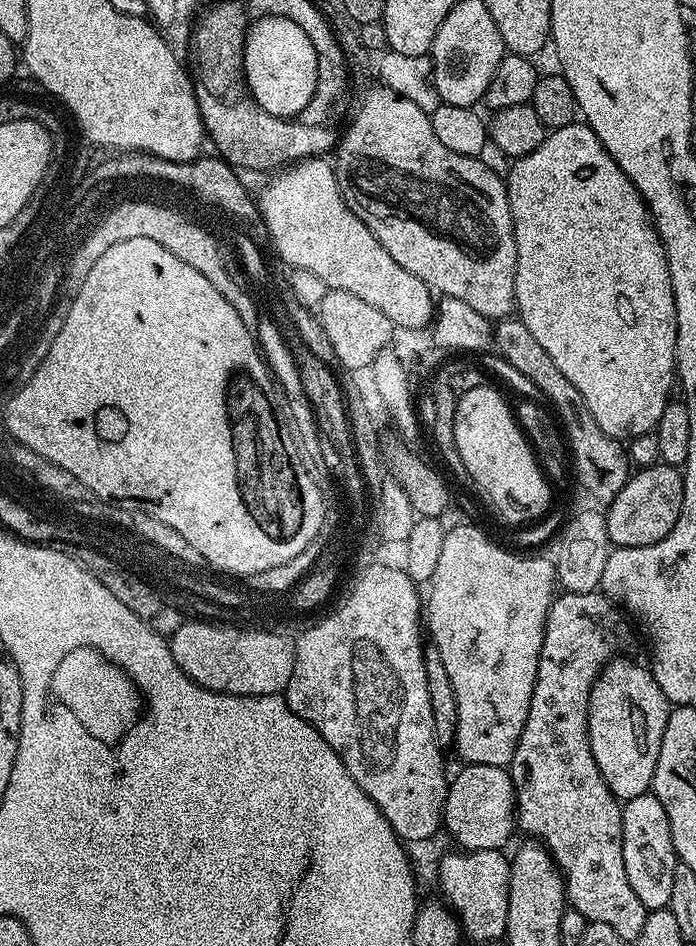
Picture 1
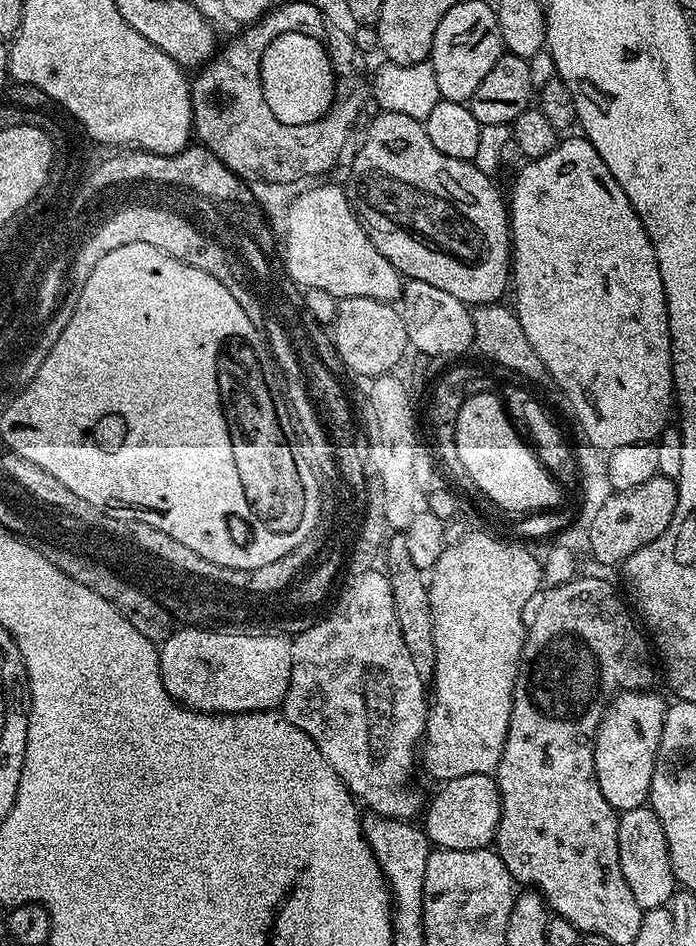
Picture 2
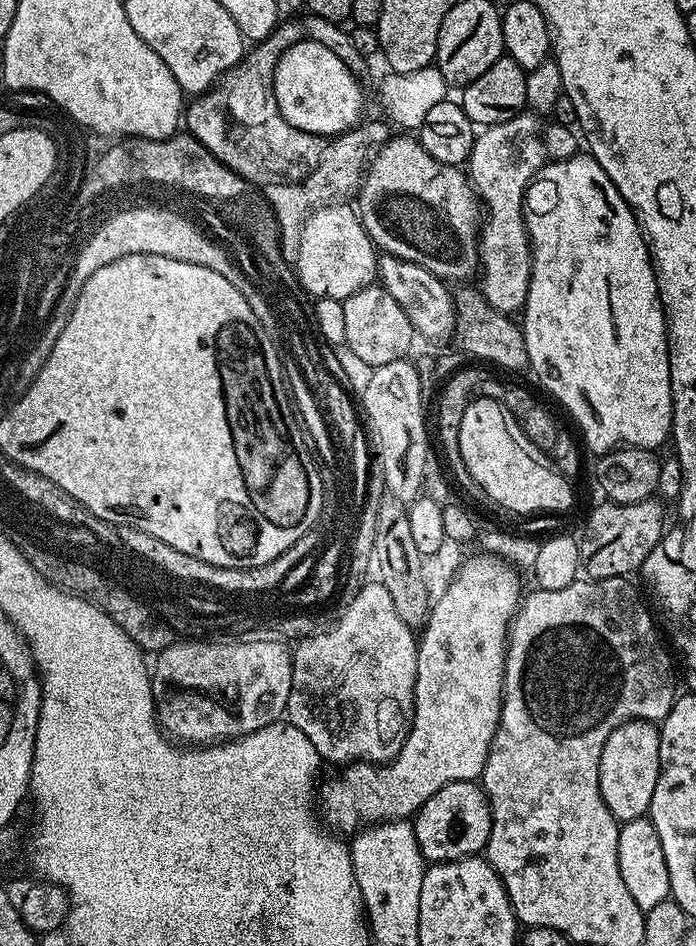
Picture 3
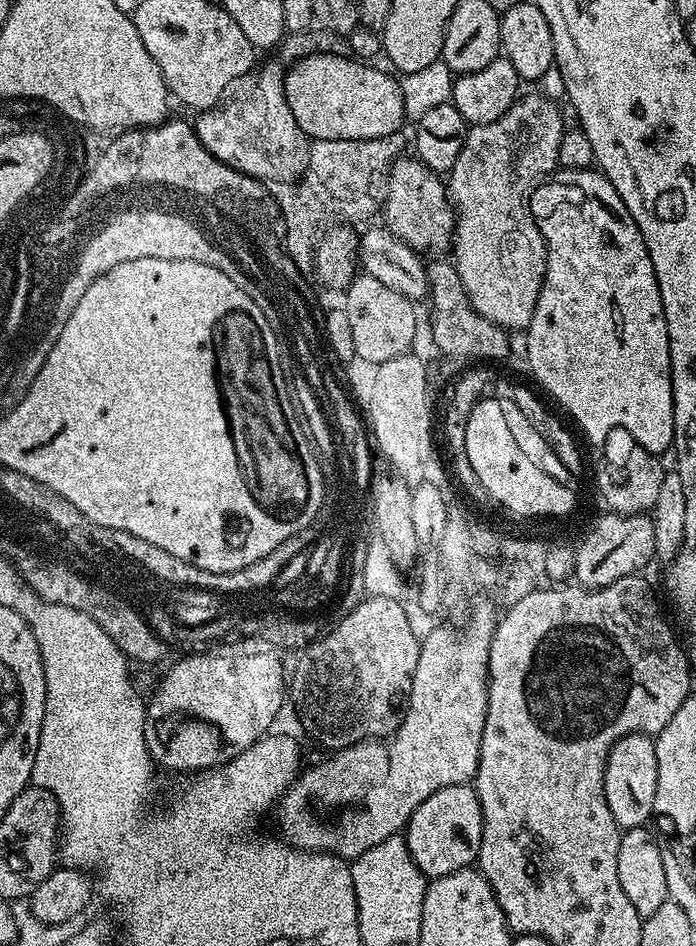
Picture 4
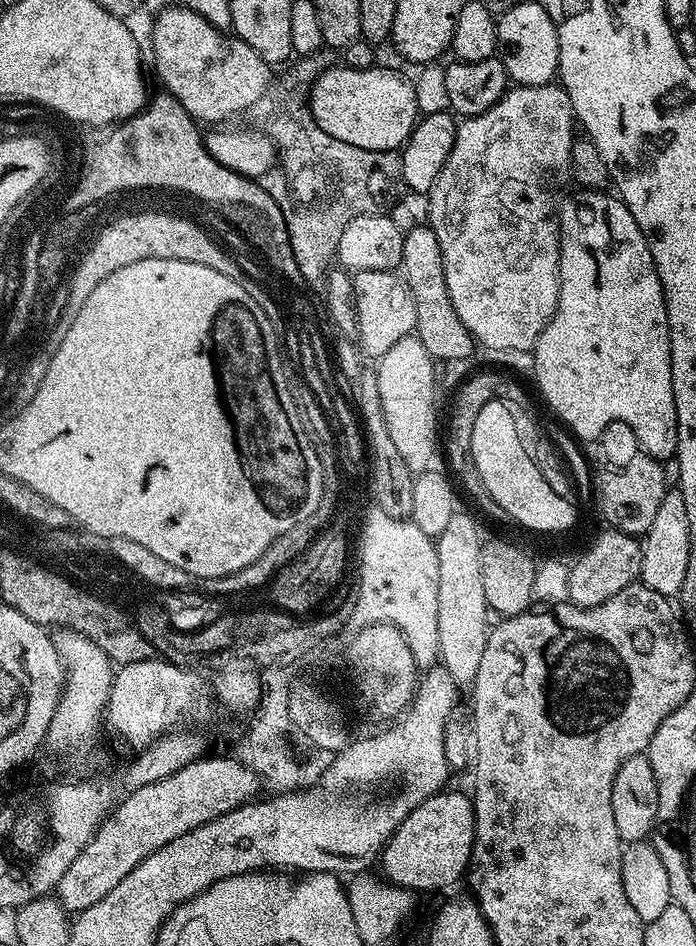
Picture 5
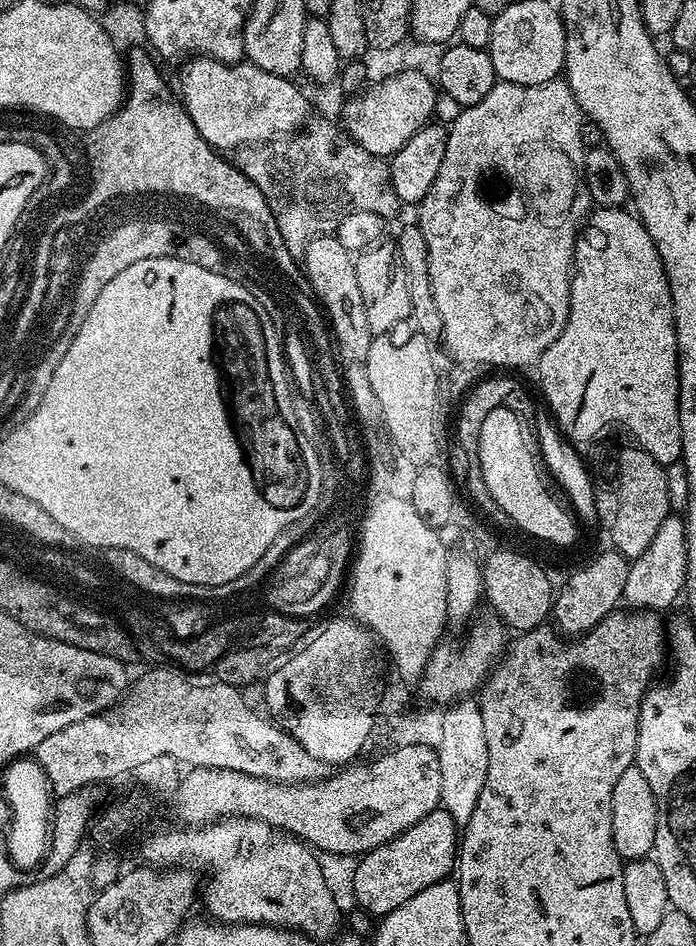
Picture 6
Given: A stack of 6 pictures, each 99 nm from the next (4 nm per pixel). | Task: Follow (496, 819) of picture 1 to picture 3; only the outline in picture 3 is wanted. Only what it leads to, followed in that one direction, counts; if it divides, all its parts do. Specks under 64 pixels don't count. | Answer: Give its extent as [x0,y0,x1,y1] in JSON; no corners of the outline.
[413,780,492,861]

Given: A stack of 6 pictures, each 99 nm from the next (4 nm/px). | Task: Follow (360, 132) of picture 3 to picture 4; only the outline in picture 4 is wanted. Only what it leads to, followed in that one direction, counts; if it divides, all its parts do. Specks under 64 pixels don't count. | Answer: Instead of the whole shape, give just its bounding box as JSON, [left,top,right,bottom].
[268,131,406,273]

